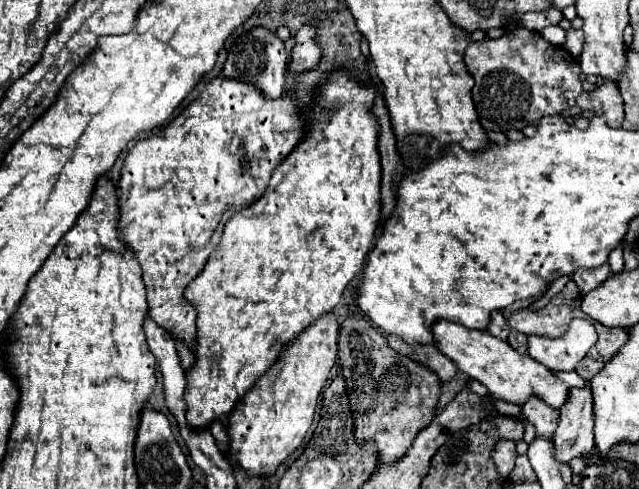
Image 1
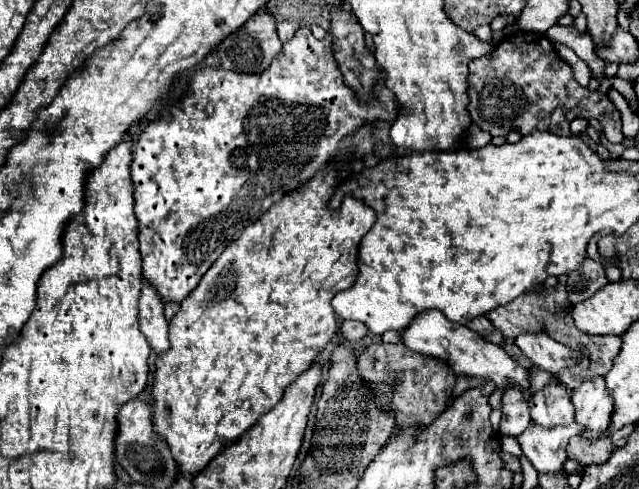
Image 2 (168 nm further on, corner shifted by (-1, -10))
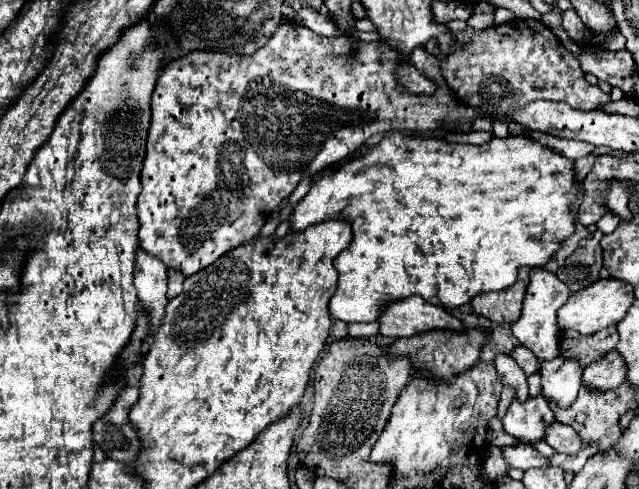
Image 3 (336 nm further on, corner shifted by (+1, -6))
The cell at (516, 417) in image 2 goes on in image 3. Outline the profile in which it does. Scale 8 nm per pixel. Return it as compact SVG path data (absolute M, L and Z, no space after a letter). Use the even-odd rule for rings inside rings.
M498 355L496 361L494 361L494 365L496 365L496 371L498 371L498 379L504 385L514 387L518 401L526 401L528 399L526 373L518 367L518 363L510 355Z

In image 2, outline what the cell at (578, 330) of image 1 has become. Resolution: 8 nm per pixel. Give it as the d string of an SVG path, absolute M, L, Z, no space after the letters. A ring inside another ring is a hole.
M546 331L520 333L514 339L514 343L536 367L540 367L552 375L558 375L558 371L574 365L580 355L580 353L568 349L566 345L554 341L550 335L546 335Z

